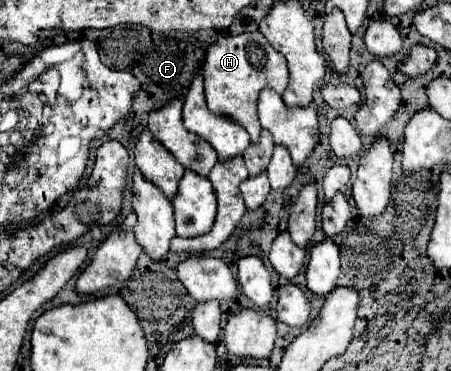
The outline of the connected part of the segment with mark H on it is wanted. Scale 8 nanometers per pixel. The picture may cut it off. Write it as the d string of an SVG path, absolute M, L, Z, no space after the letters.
M244 32L238 36L220 36L214 46L210 46L206 54L206 62L202 68L206 102L212 114L230 118L246 128L250 140L256 142L260 138L260 122L258 122L258 96L264 88L272 88L278 94L284 94L288 88L288 66L286 58L278 54L270 42L260 32Z

